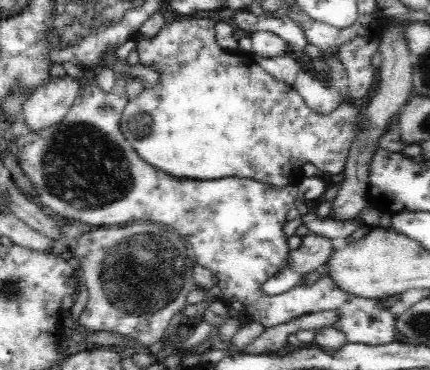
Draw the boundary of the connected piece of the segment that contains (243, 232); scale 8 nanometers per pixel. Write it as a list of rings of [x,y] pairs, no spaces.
[[[117,55],[111,65],[115,73],[115,86],[110,93],[104,92],[95,81],[85,83],[84,90],[78,94],[63,120],[37,134],[32,134],[26,127],[18,128],[19,166],[40,195],[41,207],[48,209],[50,213],[78,219],[90,225],[118,226],[128,221],[150,220],[167,226],[184,239],[195,263],[217,274],[221,289],[220,299],[246,317],[247,321],[257,321],[265,328],[288,323],[311,313],[336,309],[339,320],[336,320],[333,328],[342,331],[346,341],[350,343],[384,345],[400,340],[398,330],[394,329],[395,315],[392,312],[380,308],[378,300],[359,298],[340,290],[326,273],[317,282],[295,285],[280,295],[269,296],[262,292],[259,287],[286,267],[289,248],[286,244],[287,237],[282,234],[282,226],[287,221],[286,213],[300,196],[299,188],[272,188],[256,180],[236,177],[210,181],[178,177],[174,179],[174,176],[144,162],[134,146],[124,137],[120,120],[129,101],[127,83],[138,78],[144,89],[148,90],[158,83],[158,74],[140,63],[128,66]]]

